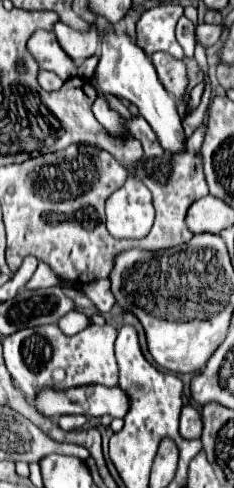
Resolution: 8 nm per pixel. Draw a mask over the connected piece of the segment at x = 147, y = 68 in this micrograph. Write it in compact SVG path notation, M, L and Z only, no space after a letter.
M103 27L101 61L97 65L93 81L103 93L125 97L127 101L137 105L139 115L147 119L147 123L153 127L165 149L169 149L171 153L179 153L181 147L185 147L181 117L177 113L177 105L173 97L165 91L163 83L159 81L151 59L147 59L147 53L139 49L137 43L133 43L133 39L127 33L117 33L113 27Z

